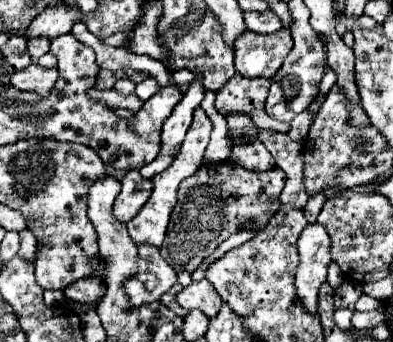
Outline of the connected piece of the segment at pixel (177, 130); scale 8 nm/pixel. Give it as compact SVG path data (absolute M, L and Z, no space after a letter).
M196 78L190 84L190 90L184 94L184 98L174 108L174 114L170 114L170 118L164 122L162 134L160 134L160 146L162 146L160 154L150 164L142 166L140 170L142 178L150 180L174 162L174 152L182 146L186 130L192 122L192 112L196 106L200 106L202 98L204 98L204 86L202 86L202 80Z

